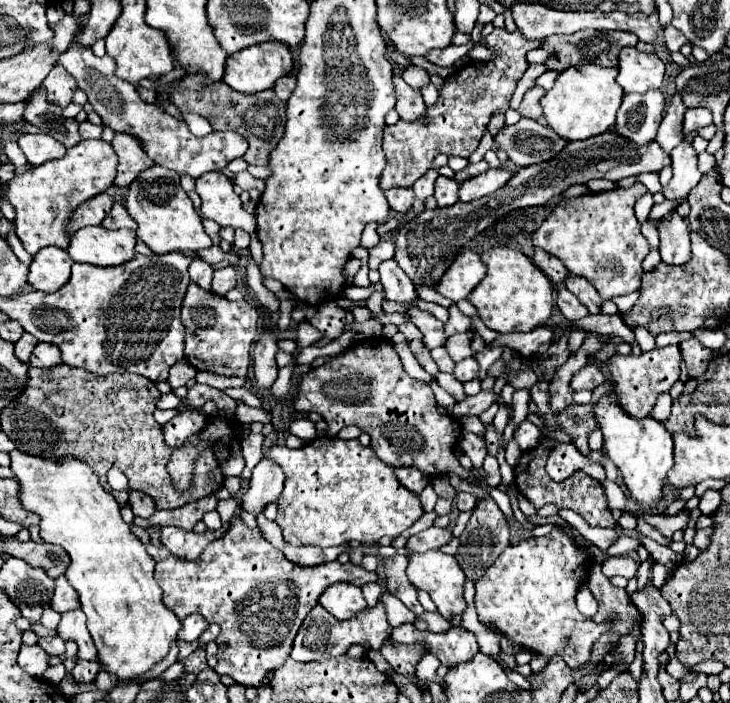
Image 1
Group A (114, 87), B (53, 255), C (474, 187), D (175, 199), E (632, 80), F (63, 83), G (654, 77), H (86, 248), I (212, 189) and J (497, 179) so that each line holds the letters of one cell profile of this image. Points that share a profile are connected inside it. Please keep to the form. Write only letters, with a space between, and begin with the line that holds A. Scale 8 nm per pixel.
A
B
C J
D
E G
F
H
I

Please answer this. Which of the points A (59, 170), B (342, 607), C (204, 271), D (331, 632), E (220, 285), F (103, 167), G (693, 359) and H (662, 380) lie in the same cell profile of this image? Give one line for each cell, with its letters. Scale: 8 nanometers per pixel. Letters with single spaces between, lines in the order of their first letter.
A F
B
C
D
E
G
H

